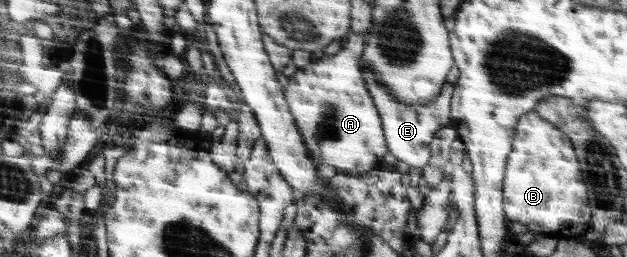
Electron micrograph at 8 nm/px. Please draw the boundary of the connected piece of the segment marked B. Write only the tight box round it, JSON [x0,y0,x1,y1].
[505,110,592,239]

